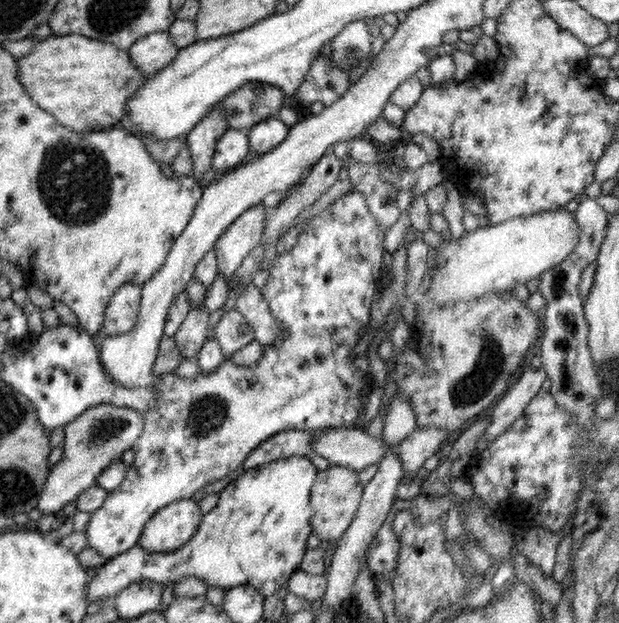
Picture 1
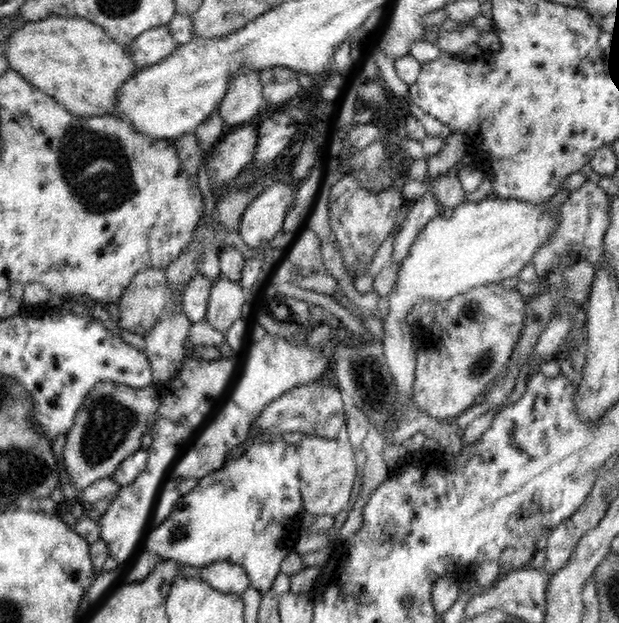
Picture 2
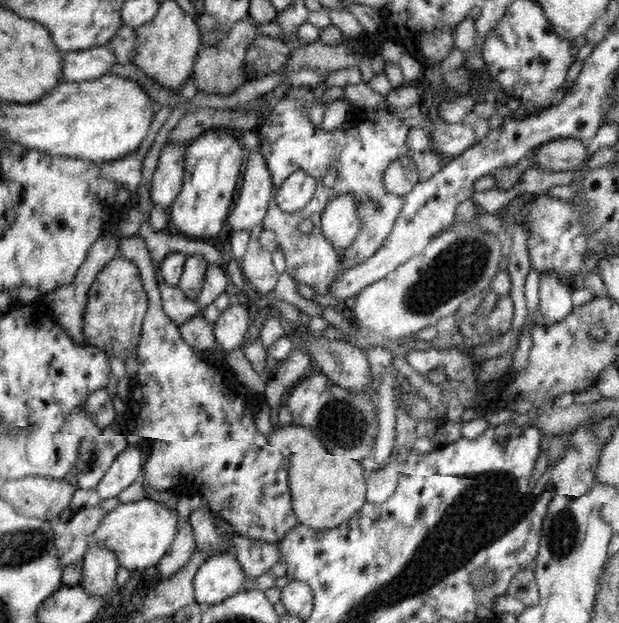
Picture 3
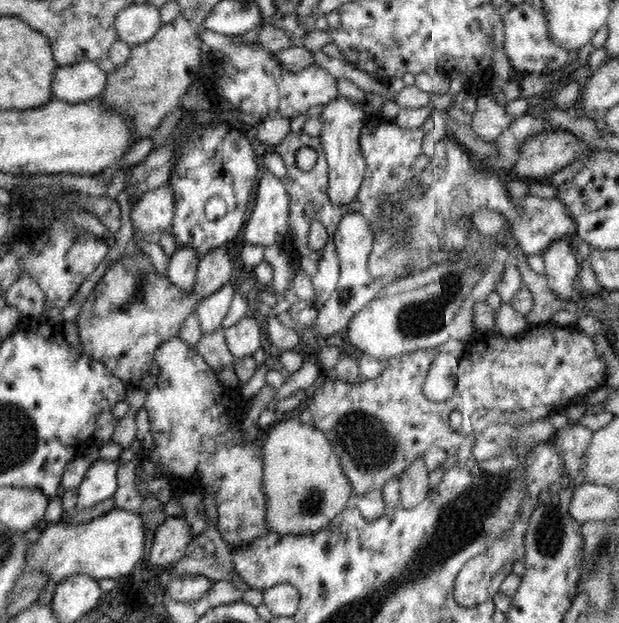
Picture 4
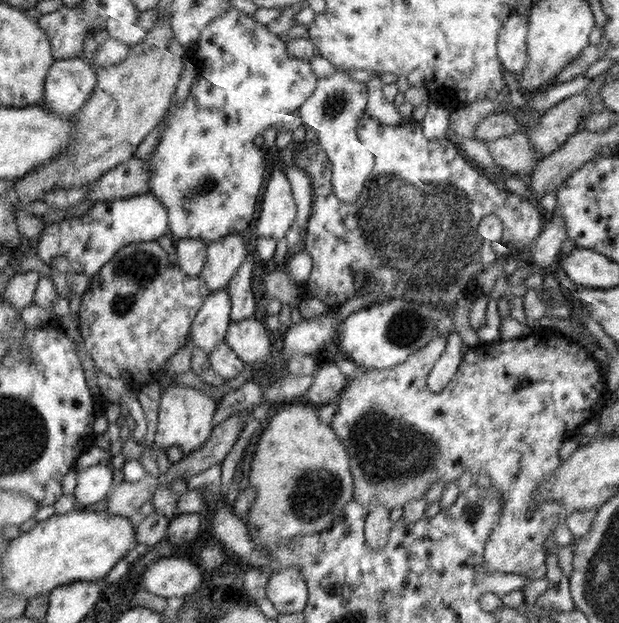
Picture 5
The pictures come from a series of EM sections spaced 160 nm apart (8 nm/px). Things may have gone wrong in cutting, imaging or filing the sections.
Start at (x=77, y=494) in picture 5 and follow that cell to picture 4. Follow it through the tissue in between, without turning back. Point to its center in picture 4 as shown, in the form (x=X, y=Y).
(x=99, y=484)

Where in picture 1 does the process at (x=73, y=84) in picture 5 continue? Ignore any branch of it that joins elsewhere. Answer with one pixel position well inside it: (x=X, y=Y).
(x=151, y=53)

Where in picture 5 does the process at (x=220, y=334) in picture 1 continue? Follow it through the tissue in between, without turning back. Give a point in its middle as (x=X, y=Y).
(x=249, y=338)

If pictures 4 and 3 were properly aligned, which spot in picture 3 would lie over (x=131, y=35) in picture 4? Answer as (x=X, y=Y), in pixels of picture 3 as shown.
(x=119, y=25)

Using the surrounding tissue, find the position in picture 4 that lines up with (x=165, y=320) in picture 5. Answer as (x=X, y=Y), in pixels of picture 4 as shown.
(x=158, y=324)

